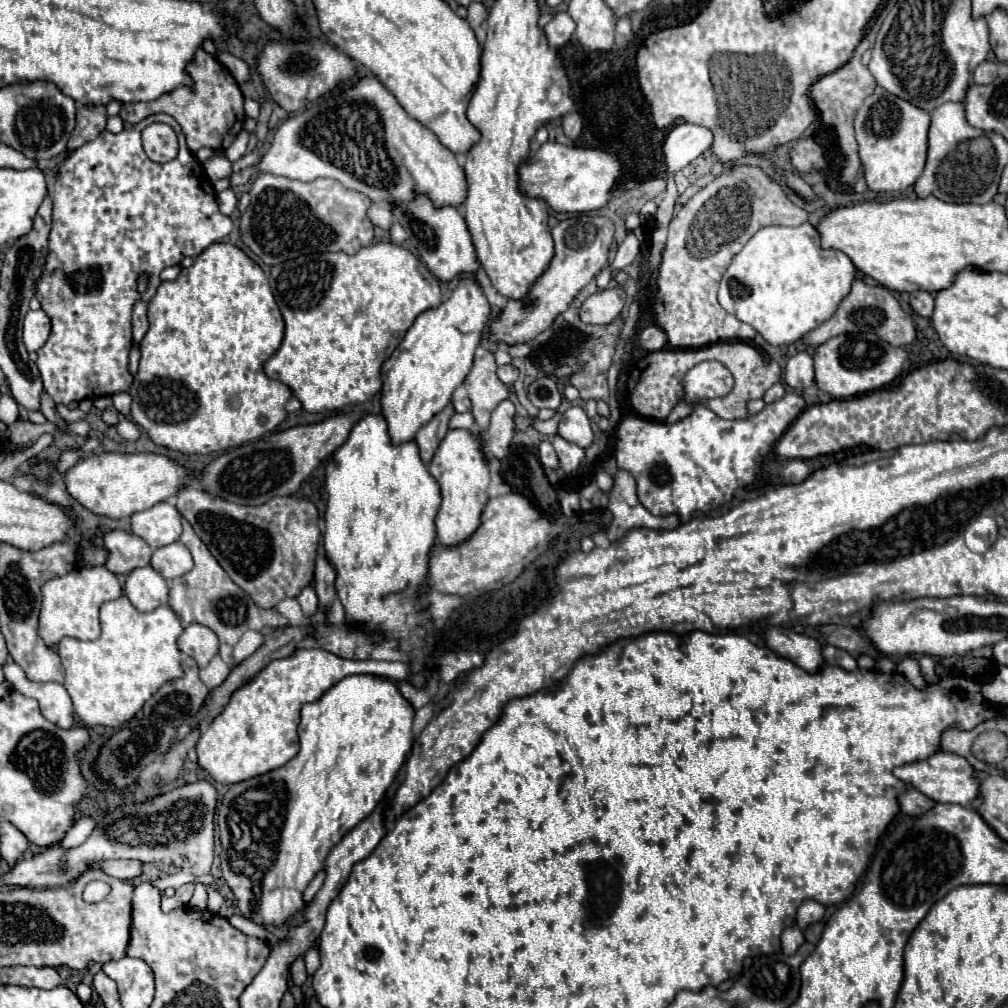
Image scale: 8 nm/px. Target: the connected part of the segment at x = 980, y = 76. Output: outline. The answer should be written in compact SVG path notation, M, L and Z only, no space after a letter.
M982 62L976 70L974 70L974 82L976 84L988 84L996 78L996 62Z

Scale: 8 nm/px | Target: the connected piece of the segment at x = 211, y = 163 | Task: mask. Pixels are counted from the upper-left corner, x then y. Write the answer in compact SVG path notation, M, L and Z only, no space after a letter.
M214 156L204 164L204 171L211 182L229 178L232 175L232 163L225 157Z

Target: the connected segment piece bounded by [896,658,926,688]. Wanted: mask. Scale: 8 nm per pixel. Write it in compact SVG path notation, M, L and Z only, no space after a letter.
M902 658L902 660L898 662L896 670L898 670L900 674L904 674L916 688L926 686L924 678L920 676L920 664L918 664L918 660L914 660L914 658Z

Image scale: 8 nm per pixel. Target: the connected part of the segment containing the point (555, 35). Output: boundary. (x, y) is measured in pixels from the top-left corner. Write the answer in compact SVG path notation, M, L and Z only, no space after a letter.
M558 12L554 16L554 20L550 20L544 28L548 42L554 48L562 48L564 44L568 44L574 36L574 30L576 30L576 24L572 22L572 18L566 12Z

